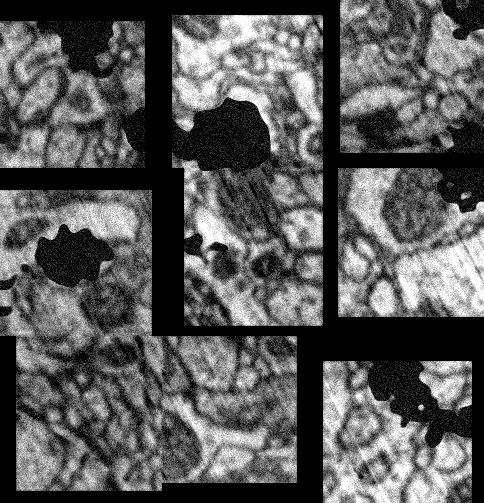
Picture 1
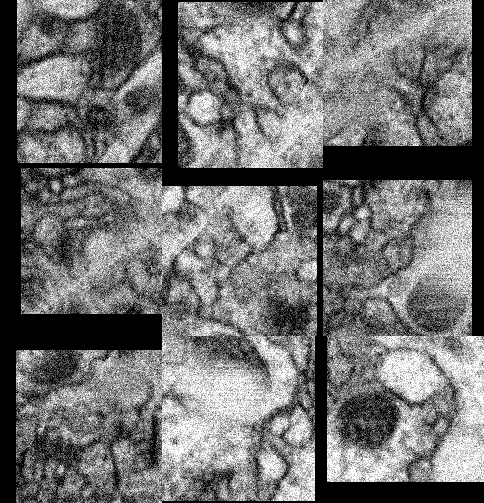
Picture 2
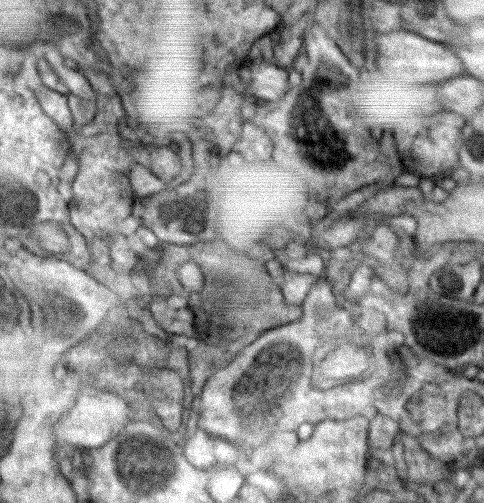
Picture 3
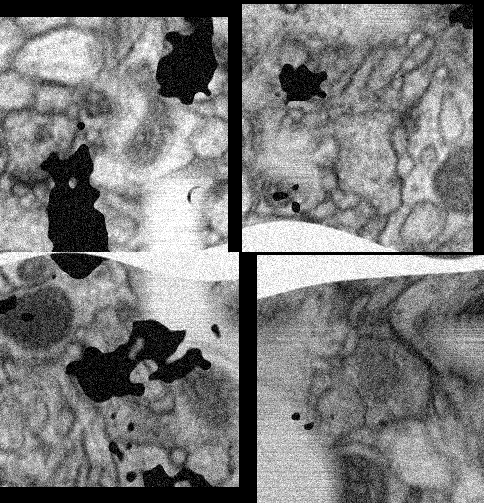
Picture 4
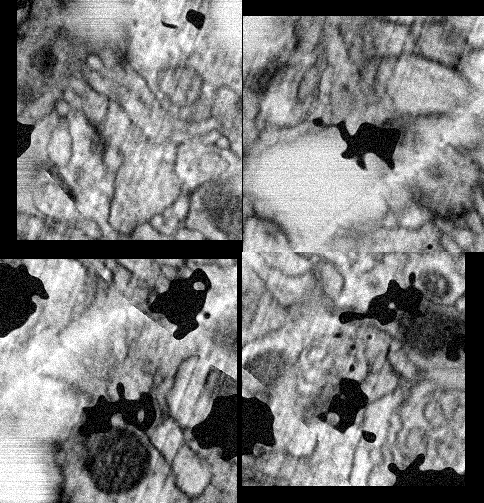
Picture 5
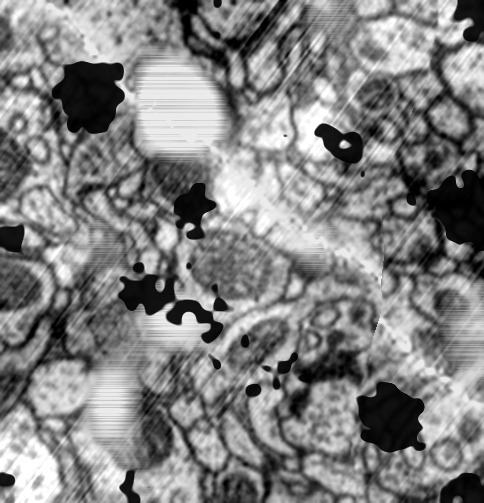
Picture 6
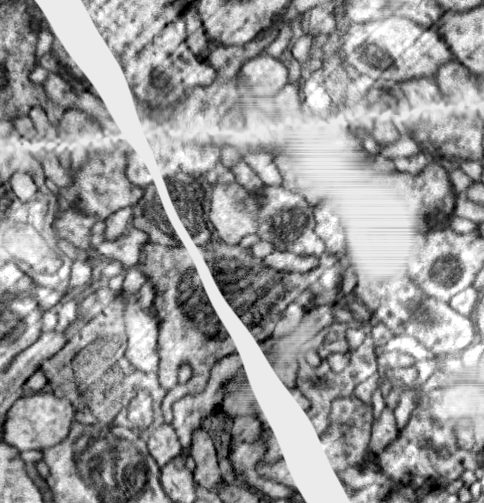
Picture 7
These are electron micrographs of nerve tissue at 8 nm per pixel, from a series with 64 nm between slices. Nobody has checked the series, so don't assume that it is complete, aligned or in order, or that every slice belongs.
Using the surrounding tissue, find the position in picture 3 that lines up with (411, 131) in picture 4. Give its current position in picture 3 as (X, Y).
(59, 155)

